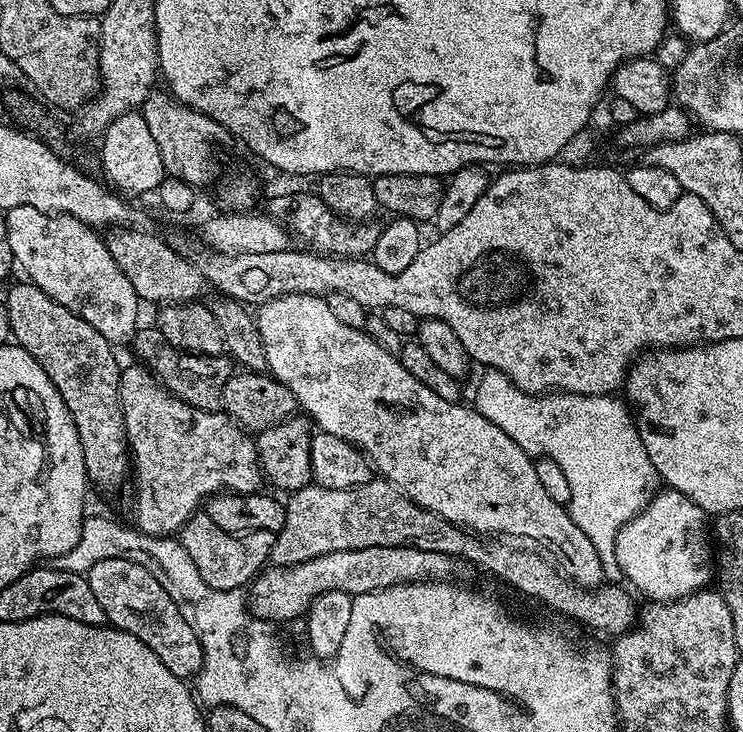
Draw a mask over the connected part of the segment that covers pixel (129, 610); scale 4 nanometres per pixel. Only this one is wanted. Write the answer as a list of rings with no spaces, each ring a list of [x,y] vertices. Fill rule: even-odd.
[[[106,558],[106,562],[94,562],[87,572],[90,590],[94,590],[94,598],[98,598],[104,611],[105,621],[118,630],[126,630],[126,634],[134,634],[141,642],[146,642],[158,659],[182,681],[194,678],[204,665],[202,646],[190,630],[190,622],[182,618],[178,606],[174,606],[174,598],[162,590],[162,585],[150,570],[142,570],[138,562],[130,562],[122,558]]]

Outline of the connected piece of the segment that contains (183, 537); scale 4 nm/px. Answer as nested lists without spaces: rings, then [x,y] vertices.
[[[197,514],[184,523],[178,533],[180,545],[190,554],[190,562],[198,566],[202,582],[216,590],[240,590],[260,575],[262,569],[271,561],[272,547],[276,541],[275,532],[254,530],[253,532],[227,532],[210,517]]]

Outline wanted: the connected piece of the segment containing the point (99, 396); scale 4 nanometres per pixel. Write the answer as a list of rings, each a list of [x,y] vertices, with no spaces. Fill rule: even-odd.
[[[23,283],[9,290],[6,301],[11,339],[35,358],[62,394],[82,442],[89,481],[95,487],[120,488],[130,476],[130,449],[120,409],[122,364],[116,361],[117,349],[90,322],[51,300],[37,284]]]

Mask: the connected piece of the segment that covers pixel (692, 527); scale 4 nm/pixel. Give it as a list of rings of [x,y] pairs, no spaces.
[[[665,487],[663,491],[657,491],[645,507],[622,526],[616,540],[616,558],[623,579],[652,602],[680,600],[691,592],[707,589],[708,579],[714,576],[714,548],[710,543],[709,521],[708,524],[704,521],[707,520],[706,514],[686,494],[670,487]]]

